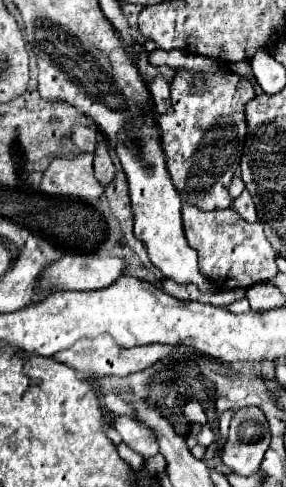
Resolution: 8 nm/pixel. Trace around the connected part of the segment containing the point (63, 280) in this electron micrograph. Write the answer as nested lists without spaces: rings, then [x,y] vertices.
[[[65,255],[57,263],[49,265],[41,277],[39,289],[65,287],[75,291],[95,291],[113,285],[127,269],[127,261],[121,257],[99,255]]]

